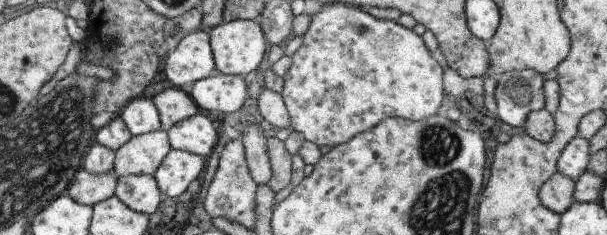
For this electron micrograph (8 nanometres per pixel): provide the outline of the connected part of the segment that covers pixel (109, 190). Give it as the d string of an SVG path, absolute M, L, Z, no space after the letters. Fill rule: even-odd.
M79 168L68 184L65 194L75 202L93 206L114 194L116 178L113 172L98 175Z

